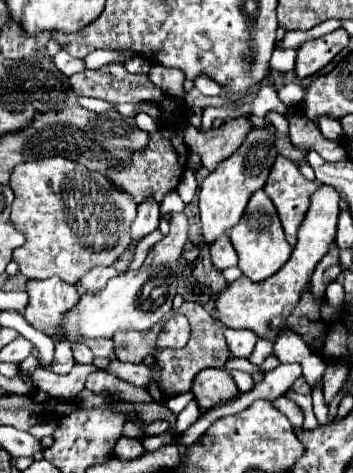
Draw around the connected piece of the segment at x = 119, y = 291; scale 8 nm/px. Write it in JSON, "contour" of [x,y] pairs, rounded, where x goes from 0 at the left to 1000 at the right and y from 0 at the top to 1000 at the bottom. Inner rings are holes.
{"contour":[[[490,450],[484,463],[484,493],[456,505],[445,518],[428,522],[411,556],[399,569],[377,577],[348,577],[320,586],[292,615],[275,624],[235,624],[224,645],[201,653],[184,666],[184,708],[161,717],[195,717],[195,721],[224,721],[229,712],[252,717],[314,717],[326,700],[337,696],[382,696],[382,700],[416,700],[439,683],[450,683],[479,658],[484,658],[484,636],[501,619],[501,577],[507,577],[507,543],[518,535],[518,522],[535,501],[535,467],[530,455]]]}

